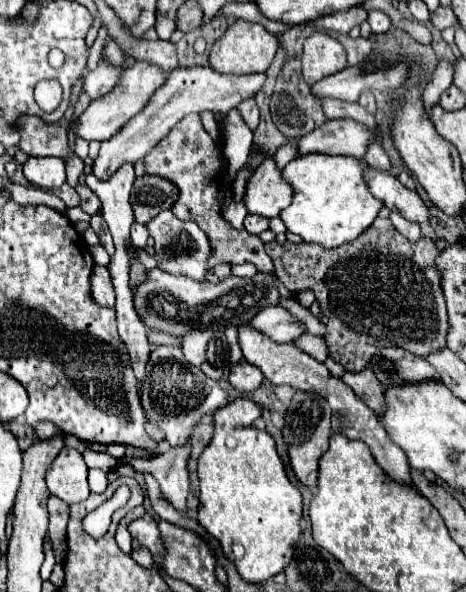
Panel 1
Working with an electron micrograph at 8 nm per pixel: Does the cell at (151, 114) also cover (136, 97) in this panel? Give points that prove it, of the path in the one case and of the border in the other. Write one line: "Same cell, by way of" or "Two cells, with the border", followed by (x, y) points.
Two cells, with the border (101, 142), (111, 139), (132, 117), (135, 117), (144, 109), (152, 95), (166, 82), (167, 74)

